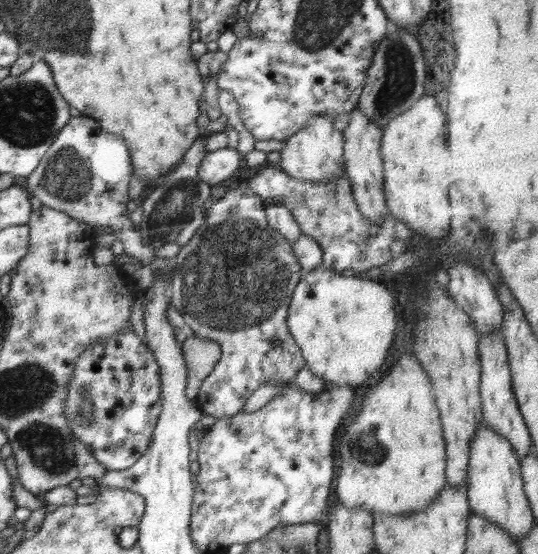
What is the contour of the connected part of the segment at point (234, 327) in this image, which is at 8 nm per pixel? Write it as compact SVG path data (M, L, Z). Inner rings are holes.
M246 179L240 184L234 184L229 187L229 189L219 198L215 199L214 203L205 209L204 223L192 236L192 239L186 244L180 247L178 254L172 258L174 267L172 267L172 282L170 287L171 304L178 314L184 317L184 322L186 323L186 329L189 335L196 338L206 338L216 341L221 347L221 358L220 361L215 365L215 368L210 372L210 374L202 381L199 388L199 393L194 399L195 403L199 406L199 409L204 412L204 414L210 414L216 419L226 419L230 416L234 416L236 413L240 412L246 404L249 396L262 384L272 384L274 386L278 385L280 381L290 381L297 374L298 371L305 365L304 358L302 357L300 348L293 336L290 334L287 328L287 313L289 310L289 305L291 302L291 297L293 296L293 290L300 283L300 270L301 266L293 253L293 248L291 243L286 240L285 236L278 233L268 224L266 213L264 212L265 200L254 194L250 188ZM272 343L281 343L280 346L274 347Z

